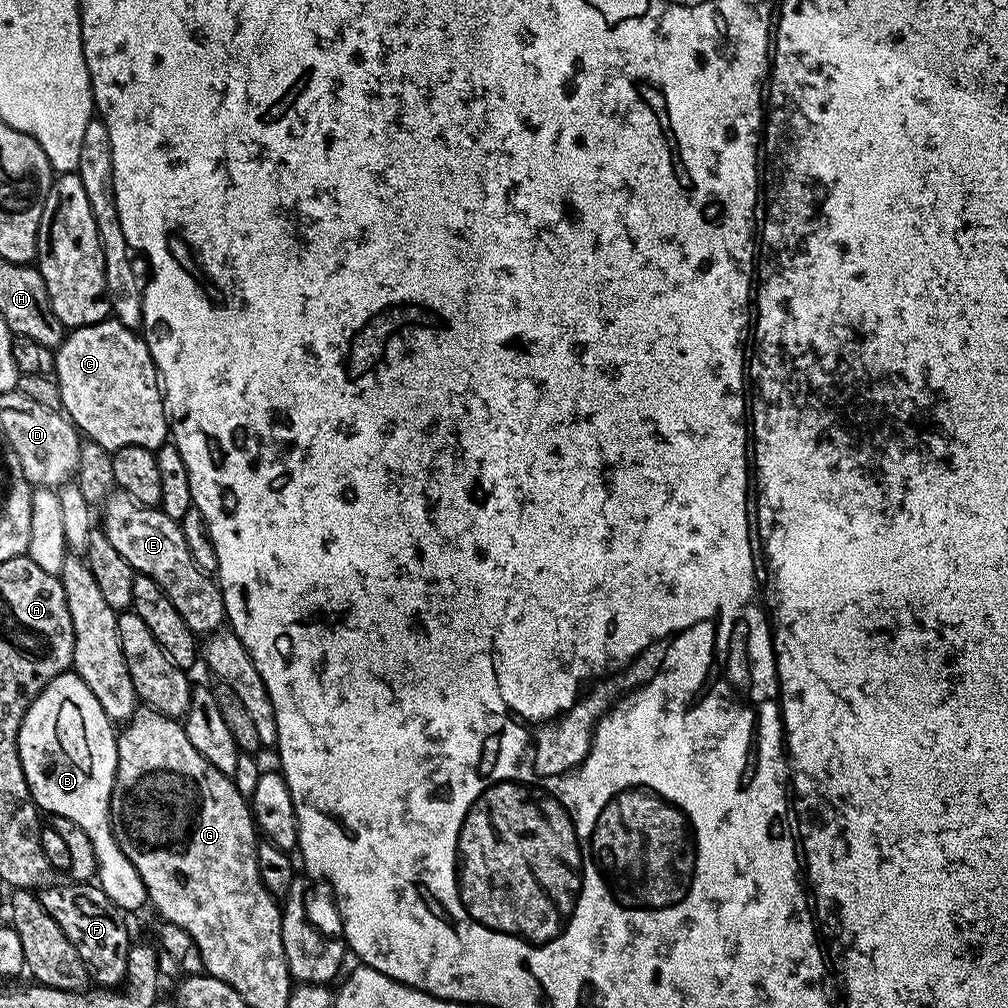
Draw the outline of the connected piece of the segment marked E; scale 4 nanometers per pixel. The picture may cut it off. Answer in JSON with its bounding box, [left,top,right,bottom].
[102,490,225,634]

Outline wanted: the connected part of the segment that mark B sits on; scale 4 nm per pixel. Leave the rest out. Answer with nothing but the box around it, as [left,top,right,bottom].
[16,670,149,914]

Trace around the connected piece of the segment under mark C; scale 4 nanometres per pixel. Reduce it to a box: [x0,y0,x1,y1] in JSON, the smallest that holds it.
[54,318,169,453]

